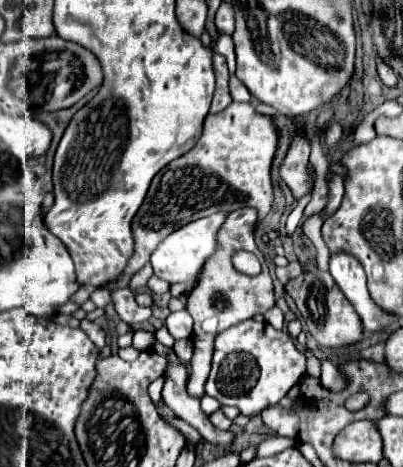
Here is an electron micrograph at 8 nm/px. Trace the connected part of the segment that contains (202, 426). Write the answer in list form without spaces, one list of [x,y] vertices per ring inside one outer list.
[[[155,342],[153,344],[155,352],[159,356],[167,356],[167,368],[165,368],[165,384],[163,384],[163,402],[187,424],[191,424],[205,442],[213,444],[213,446],[221,446],[221,448],[231,448],[235,442],[235,434],[233,432],[223,432],[217,430],[209,418],[203,414],[199,400],[191,398],[187,394],[187,370],[185,366],[179,362],[179,358],[175,356],[173,350],[169,350],[167,346]]]

